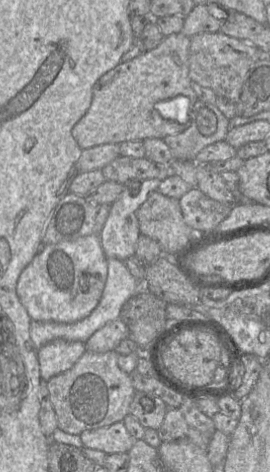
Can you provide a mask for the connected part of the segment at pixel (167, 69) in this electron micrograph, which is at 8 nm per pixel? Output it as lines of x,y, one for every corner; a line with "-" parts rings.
181,32
164,36
157,47
121,62
101,76
94,86
88,111
72,129
72,135
79,147
84,150
102,144
144,141
150,138
164,139
184,131
190,121
191,108
198,99
189,76
190,40

